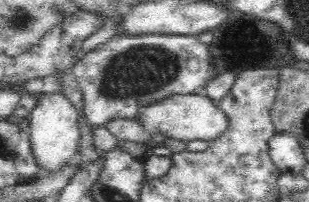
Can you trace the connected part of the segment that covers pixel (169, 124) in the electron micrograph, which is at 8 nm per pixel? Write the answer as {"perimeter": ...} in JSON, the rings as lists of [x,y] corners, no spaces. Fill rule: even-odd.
{"perimeter":[[[193,93],[186,95],[172,95],[166,99],[152,104],[144,104],[139,107],[137,123],[149,135],[162,135],[164,138],[176,139],[176,141],[206,141],[216,139],[227,126],[227,117],[219,106],[208,97],[200,97]]]}

